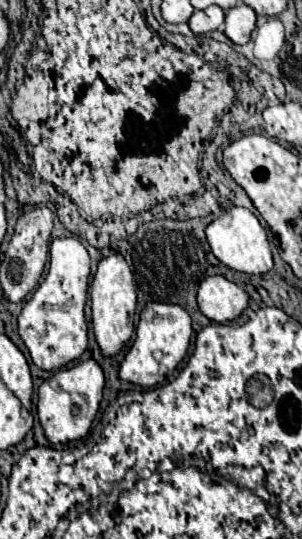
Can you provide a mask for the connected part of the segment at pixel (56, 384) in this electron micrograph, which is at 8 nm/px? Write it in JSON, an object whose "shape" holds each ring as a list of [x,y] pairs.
{"shape":[[[86,359],[70,369],[60,369],[46,379],[38,389],[38,419],[50,443],[68,443],[82,439],[92,425],[94,413],[100,407],[104,389],[102,367],[94,359]]]}

